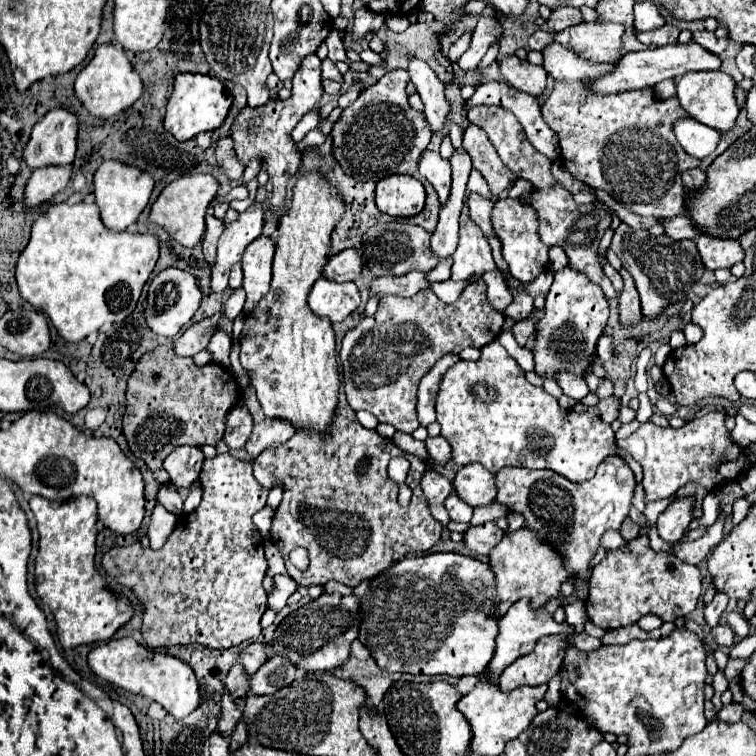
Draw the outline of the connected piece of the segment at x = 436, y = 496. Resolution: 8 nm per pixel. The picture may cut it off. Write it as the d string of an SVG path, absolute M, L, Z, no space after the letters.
M429 468L425 470L425 474L421 476L421 488L425 492L425 498L429 502L429 508L431 508L431 514L445 526L449 522L449 516L447 516L447 510L443 506L445 498L451 494L451 482L445 478L442 474L437 472L435 468Z

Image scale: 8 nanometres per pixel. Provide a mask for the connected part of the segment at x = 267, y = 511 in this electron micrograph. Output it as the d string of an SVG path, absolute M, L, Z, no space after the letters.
M265 506L263 510L259 510L259 512L252 517L255 526L259 528L259 532L261 532L261 536L263 536L265 540L269 538L269 528L271 528L271 518L273 518L273 514L275 514L275 510L271 510L271 508Z

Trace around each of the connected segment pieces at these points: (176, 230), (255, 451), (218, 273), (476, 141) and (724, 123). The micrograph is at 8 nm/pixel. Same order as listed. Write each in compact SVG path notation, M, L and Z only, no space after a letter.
M195 174L195 176L181 176L177 182L171 182L165 186L165 190L159 194L159 198L153 202L149 220L157 226L161 226L173 240L183 244L185 248L193 248L201 238L205 230L205 210L209 202L215 198L219 188L219 182L213 174Z
M253 386L245 388L245 404L255 420L253 434L251 434L249 442L245 444L245 450L251 458L257 458L267 448L285 444L285 440L289 440L295 434L295 430L289 422L277 420L277 418L265 418L265 414L261 414L261 404L257 402Z
M253 202L237 222L229 224L217 244L217 258L211 266L211 292L221 294L229 282L229 268L243 258L245 248L261 234L263 228L263 206Z
M469 124L465 128L463 148L469 152L469 156L473 160L473 168L477 168L485 176L485 180L487 180L493 194L501 194L509 186L509 182L517 178L501 162L501 158L497 156L493 144L489 142L487 134L479 126Z
M717 70L717 72L689 72L683 74L677 80L677 98L681 108L693 116L695 120L719 130L727 132L735 126L735 120L739 116L739 106L735 100L735 82L729 74Z

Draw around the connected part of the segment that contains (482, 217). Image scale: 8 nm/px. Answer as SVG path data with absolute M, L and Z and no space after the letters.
M469 194L467 198L467 208L469 208L469 216L475 218L475 224L483 230L483 234L489 238L489 244L493 248L493 256L495 256L495 262L497 266L507 272L507 264L503 262L501 258L501 244L499 240L495 238L493 234L493 228L491 228L491 208L493 208L493 202L483 198L480 194Z

